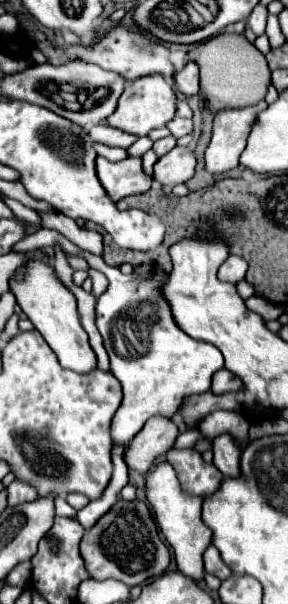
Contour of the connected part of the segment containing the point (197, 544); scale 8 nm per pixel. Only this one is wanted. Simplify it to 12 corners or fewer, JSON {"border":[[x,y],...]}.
{"border":[[174,467],[146,473],[146,501],[178,569],[204,577],[212,531],[204,497],[182,489]]}

